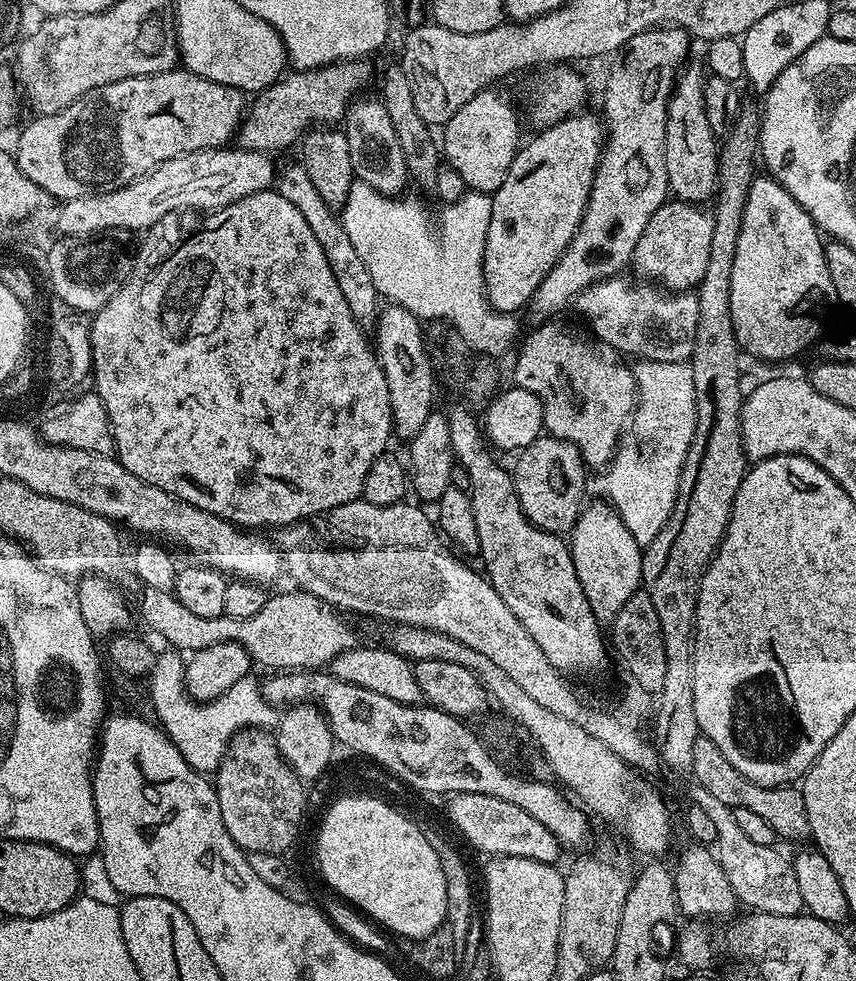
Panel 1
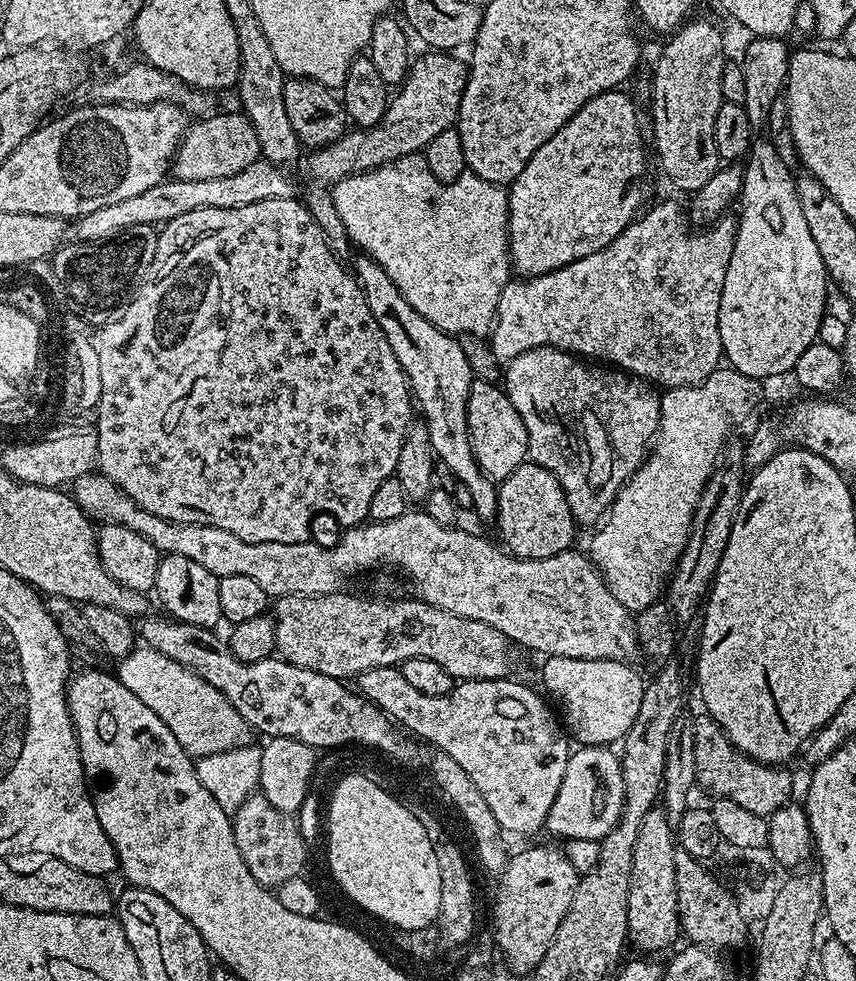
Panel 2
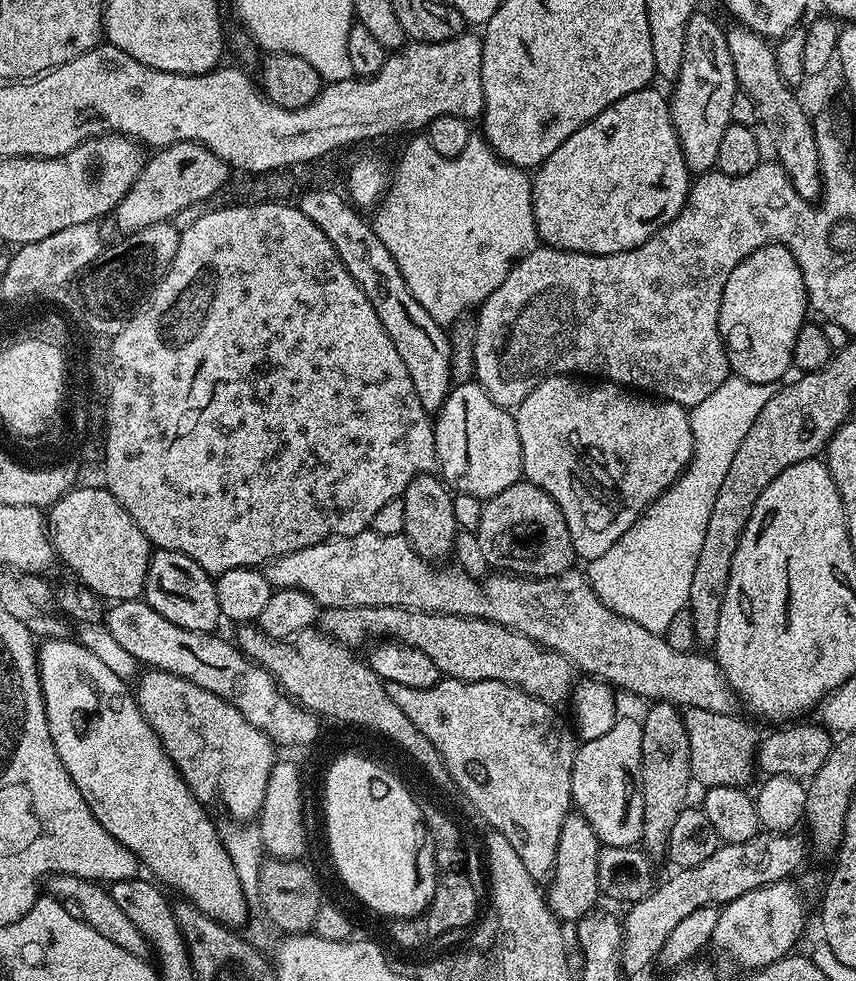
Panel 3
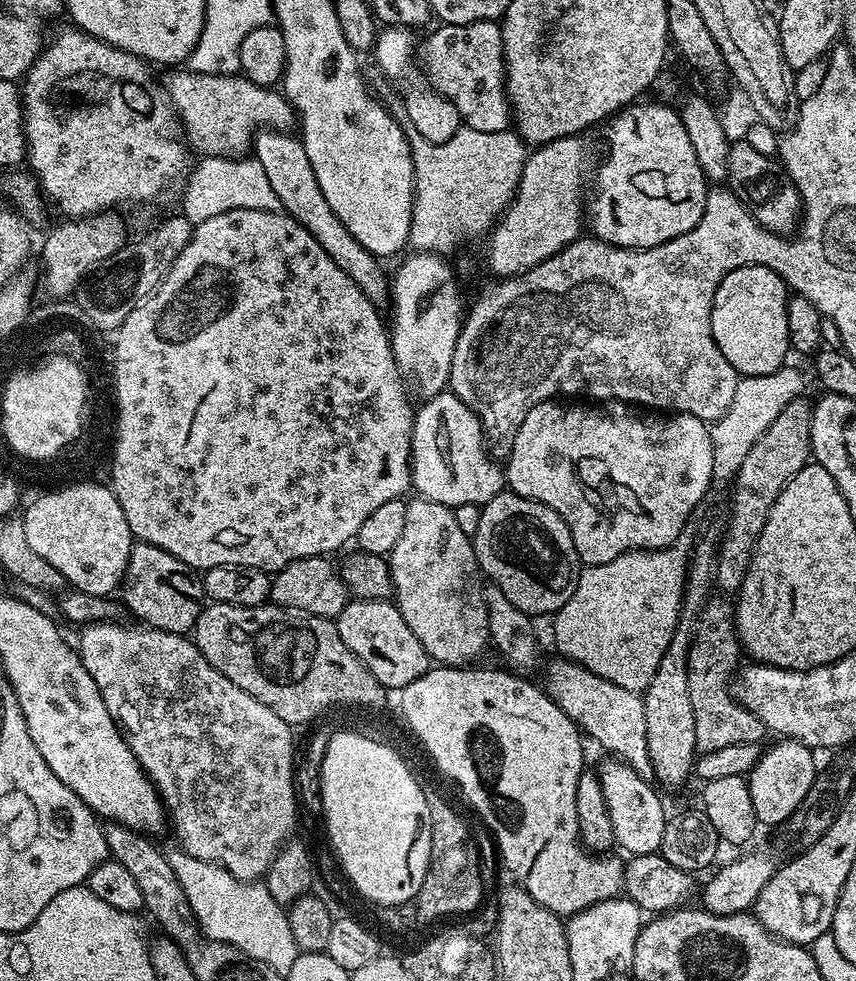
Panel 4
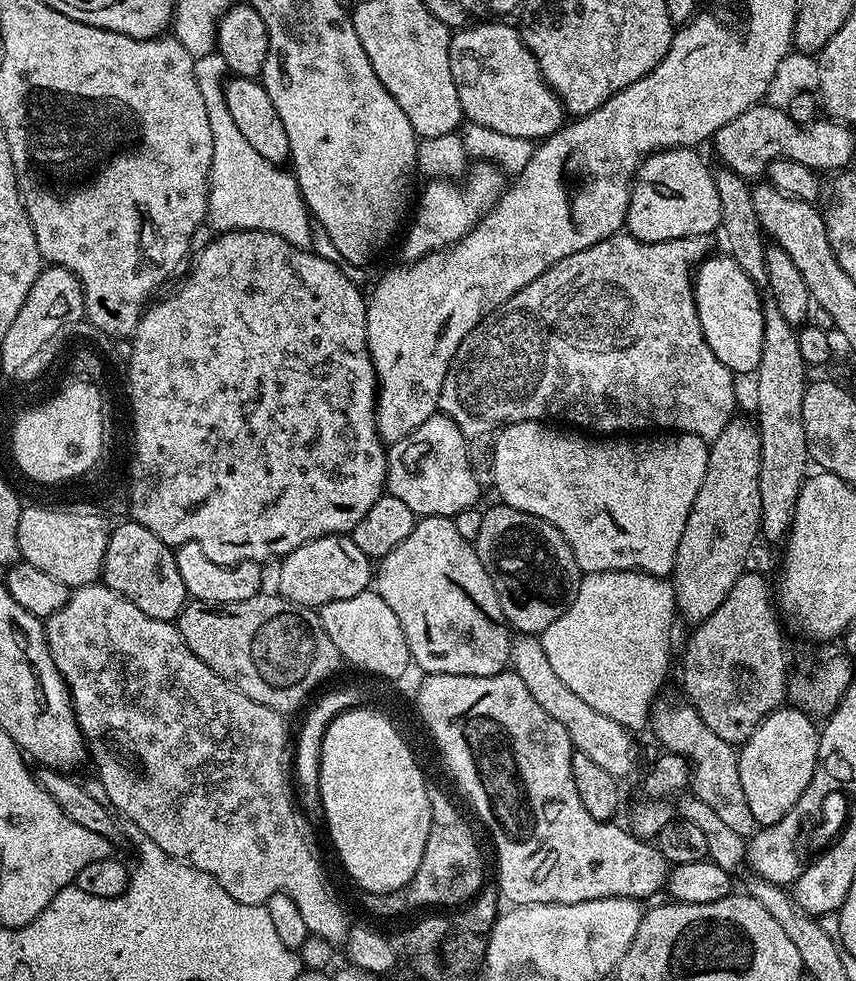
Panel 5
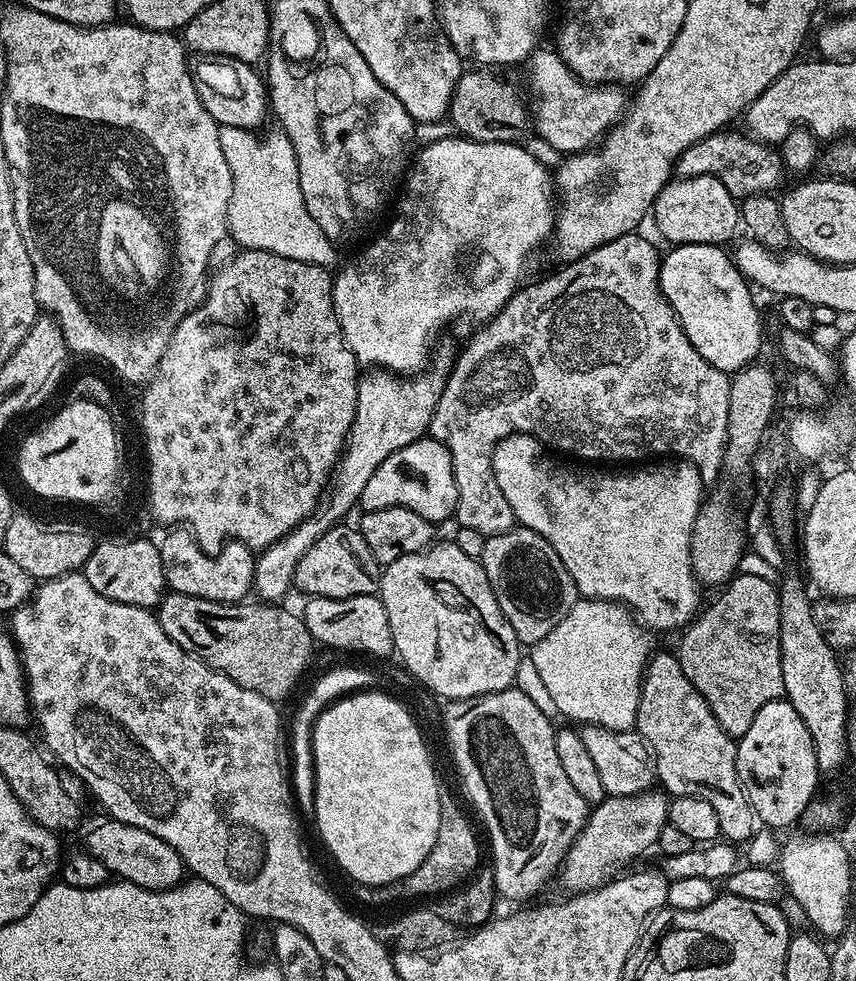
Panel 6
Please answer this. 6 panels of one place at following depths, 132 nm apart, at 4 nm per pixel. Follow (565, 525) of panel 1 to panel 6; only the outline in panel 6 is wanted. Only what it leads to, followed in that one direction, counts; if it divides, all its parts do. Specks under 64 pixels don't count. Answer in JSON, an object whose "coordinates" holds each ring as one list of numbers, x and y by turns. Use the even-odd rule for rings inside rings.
{"coordinates":[[514,526,508,532,487,537,479,561,480,565,486,570,486,578,490,578,494,598,498,598,498,606,502,606,502,614,510,622,510,626,519,638,521,645,531,646,538,643,542,638,546,638,546,634,550,634,550,630,554,630,554,626,558,626,558,622,562,622,562,618,566,618,566,614,576,605,578,593,574,586,574,578,570,578,570,570,566,570,566,566,562,566,562,558,558,558,558,554,554,554,554,546,550,546,550,542,546,542,546,538,542,538,542,534,534,534,534,530]]}

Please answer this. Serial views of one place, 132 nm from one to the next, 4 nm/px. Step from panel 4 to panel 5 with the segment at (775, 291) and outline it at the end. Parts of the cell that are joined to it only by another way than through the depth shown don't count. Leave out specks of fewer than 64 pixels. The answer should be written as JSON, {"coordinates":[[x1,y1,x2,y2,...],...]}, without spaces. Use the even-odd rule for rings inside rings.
{"coordinates":[[727,254,709,255,695,269,692,293,710,350,734,374,755,373,762,358,764,300,761,289]]}

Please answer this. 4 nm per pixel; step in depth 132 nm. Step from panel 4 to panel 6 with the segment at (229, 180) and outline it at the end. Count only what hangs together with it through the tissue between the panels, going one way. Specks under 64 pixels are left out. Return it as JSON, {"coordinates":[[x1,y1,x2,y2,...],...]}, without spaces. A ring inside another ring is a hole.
{"coordinates":[[238,126,220,129,222,154,226,154,226,166,230,166,232,179,228,235,233,236,244,250,266,250,282,258,294,258,294,262,310,262,314,266,335,269,337,245,322,234,322,226,318,226,318,222,310,218,310,210,306,210,302,186,298,182,298,158,294,146,283,130,275,131]]}

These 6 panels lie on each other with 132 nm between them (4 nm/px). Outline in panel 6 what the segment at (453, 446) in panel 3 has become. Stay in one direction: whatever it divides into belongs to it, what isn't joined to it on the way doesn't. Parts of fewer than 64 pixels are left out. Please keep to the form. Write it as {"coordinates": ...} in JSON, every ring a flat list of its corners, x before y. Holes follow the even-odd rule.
{"coordinates":[[421,438,390,454,390,458,374,470,370,482,366,482,366,490,362,490,359,507,364,512,409,508,414,514,422,514,422,518,439,522,455,513,457,502,458,486,454,482,454,470,446,446,431,438]]}

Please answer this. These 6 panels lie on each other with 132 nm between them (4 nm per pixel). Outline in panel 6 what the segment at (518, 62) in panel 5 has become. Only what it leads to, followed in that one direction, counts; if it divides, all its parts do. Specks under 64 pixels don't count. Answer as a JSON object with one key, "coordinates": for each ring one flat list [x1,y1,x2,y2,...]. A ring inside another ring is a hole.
{"coordinates":[[541,46,530,57,530,65,532,64,530,116,534,121,535,135,550,142,550,146,554,146,554,150,558,150,561,154,587,152,589,148,596,147,624,119,626,115,625,89,610,84,588,84,585,80,580,80,570,70,570,66,566,66,566,62,562,62,560,53,551,47,548,48]]}

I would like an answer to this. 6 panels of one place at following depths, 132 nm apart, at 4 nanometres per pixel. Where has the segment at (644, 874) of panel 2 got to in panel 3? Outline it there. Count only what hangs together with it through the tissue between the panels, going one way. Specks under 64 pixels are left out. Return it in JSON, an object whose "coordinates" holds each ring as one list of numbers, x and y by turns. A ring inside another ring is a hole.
{"coordinates":[[656,702,642,716,641,790,645,813,642,815,642,847,653,858,663,857,668,850,670,829,678,814,689,803,688,784,693,783,690,770,690,738,686,734,681,709,667,702]]}

